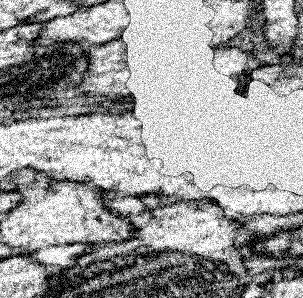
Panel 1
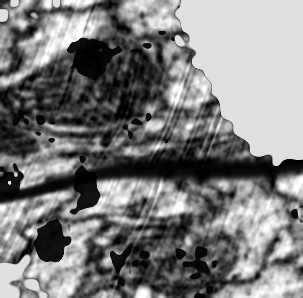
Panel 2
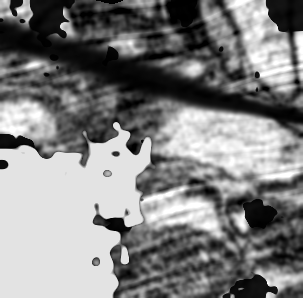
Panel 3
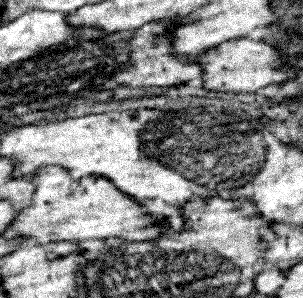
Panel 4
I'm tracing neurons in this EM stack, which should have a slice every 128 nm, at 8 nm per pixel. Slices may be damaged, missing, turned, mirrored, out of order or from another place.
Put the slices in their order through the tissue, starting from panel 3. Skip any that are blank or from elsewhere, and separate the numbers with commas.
3, 1, 4, 2

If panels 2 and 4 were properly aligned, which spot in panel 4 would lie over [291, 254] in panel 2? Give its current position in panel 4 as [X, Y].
[294, 272]

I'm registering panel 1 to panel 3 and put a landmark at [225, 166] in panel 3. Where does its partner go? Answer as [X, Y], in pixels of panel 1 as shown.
[218, 192]

